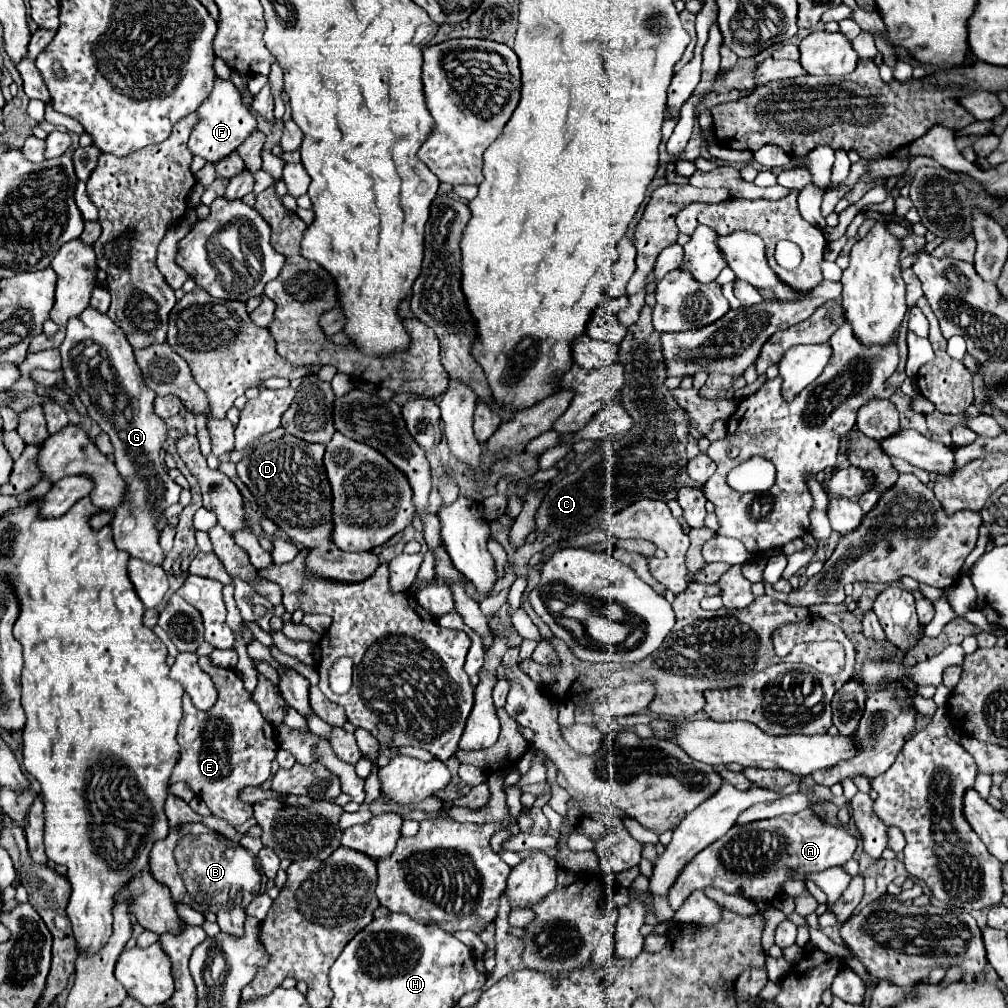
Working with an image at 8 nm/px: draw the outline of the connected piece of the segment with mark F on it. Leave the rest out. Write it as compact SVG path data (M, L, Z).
M216 78L212 94L198 108L198 116L200 116L200 122L192 130L188 148L194 156L202 156L206 162L212 162L212 164L216 164L222 158L236 152L238 146L256 130L256 118L242 104L240 94L230 80L218 80Z

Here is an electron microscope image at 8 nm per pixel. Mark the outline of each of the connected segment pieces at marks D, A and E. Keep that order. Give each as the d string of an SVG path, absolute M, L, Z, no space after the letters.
M284 434L276 442L258 446L250 456L238 462L236 470L256 498L258 510L274 524L280 524L292 542L310 546L306 570L318 574L318 578L334 578L336 582L362 582L376 572L378 556L374 552L344 552L332 544L332 492L322 456L322 444L302 442L300 438Z
M810 810L782 814L776 818L750 822L746 826L734 826L682 868L682 874L676 878L668 900L672 910L678 910L694 890L704 890L706 886L714 886L726 894L738 894L744 898L774 900L782 894L782 882L790 880L790 870L810 874L822 872L830 866L842 866L852 858L856 846L858 840L848 832L846 826L822 822L822 818L814 818Z
M208 660L208 676L214 678L214 686L218 690L218 702L212 710L200 712L192 706L190 698L184 696L184 716L178 728L178 744L180 744L180 760L174 766L170 782L186 782L192 792L200 800L208 804L214 816L230 822L232 826L242 826L252 816L252 804L246 804L240 800L240 792L246 786L260 786L270 778L272 772L272 760L276 758L276 740L274 740L274 728L262 718L258 706L252 702L250 692L246 692L240 676L230 668L216 668Z

